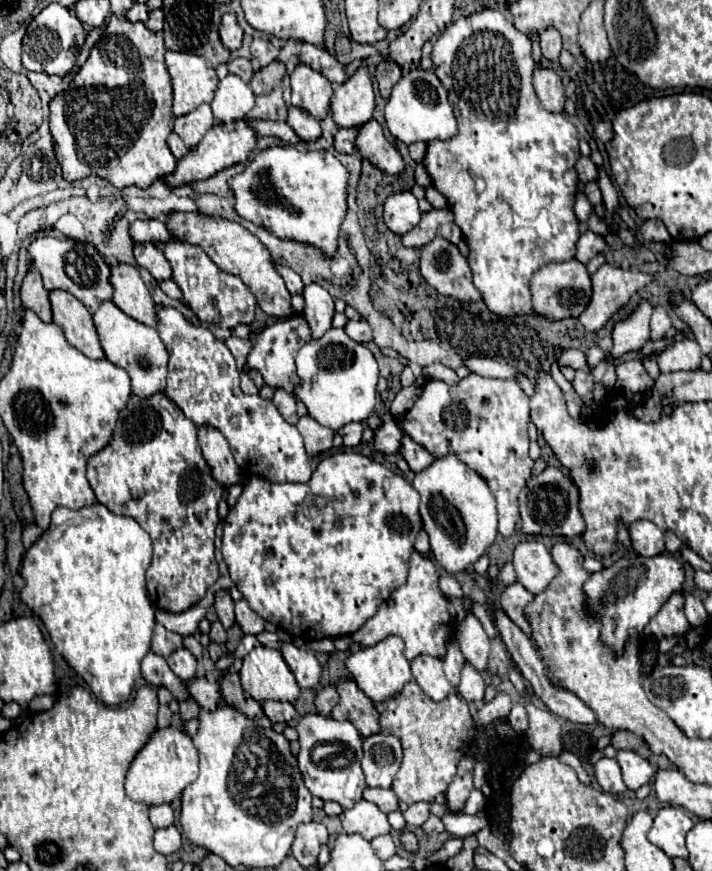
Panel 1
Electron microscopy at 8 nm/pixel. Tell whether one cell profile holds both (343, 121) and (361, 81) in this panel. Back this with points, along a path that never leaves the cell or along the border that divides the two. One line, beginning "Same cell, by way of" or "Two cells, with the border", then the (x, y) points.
Same cell, by way of (339, 107), (355, 95)

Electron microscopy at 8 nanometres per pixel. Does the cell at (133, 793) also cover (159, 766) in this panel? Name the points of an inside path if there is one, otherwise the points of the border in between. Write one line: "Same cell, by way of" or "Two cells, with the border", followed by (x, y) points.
Same cell, by way of (150, 782)

